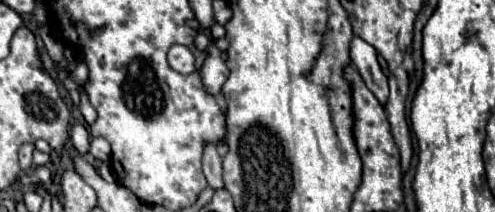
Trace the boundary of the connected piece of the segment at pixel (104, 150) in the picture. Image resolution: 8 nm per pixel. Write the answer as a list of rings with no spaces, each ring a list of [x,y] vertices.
[[[94,137],[90,141],[90,153],[100,161],[108,161],[110,159],[110,143],[104,137]]]

